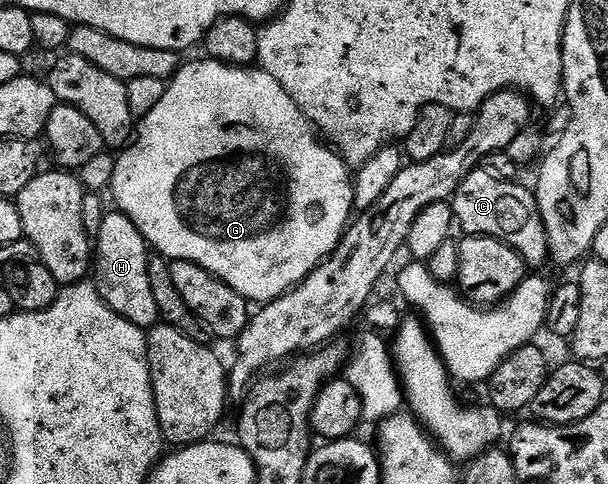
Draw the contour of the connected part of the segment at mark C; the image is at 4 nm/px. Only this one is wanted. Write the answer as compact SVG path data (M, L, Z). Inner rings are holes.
M487 170L467 174L451 201L453 215L462 233L471 236L490 236L511 246L525 259L530 269L541 268L550 263L549 239L543 226L537 197L521 185L521 182L499 181Z

